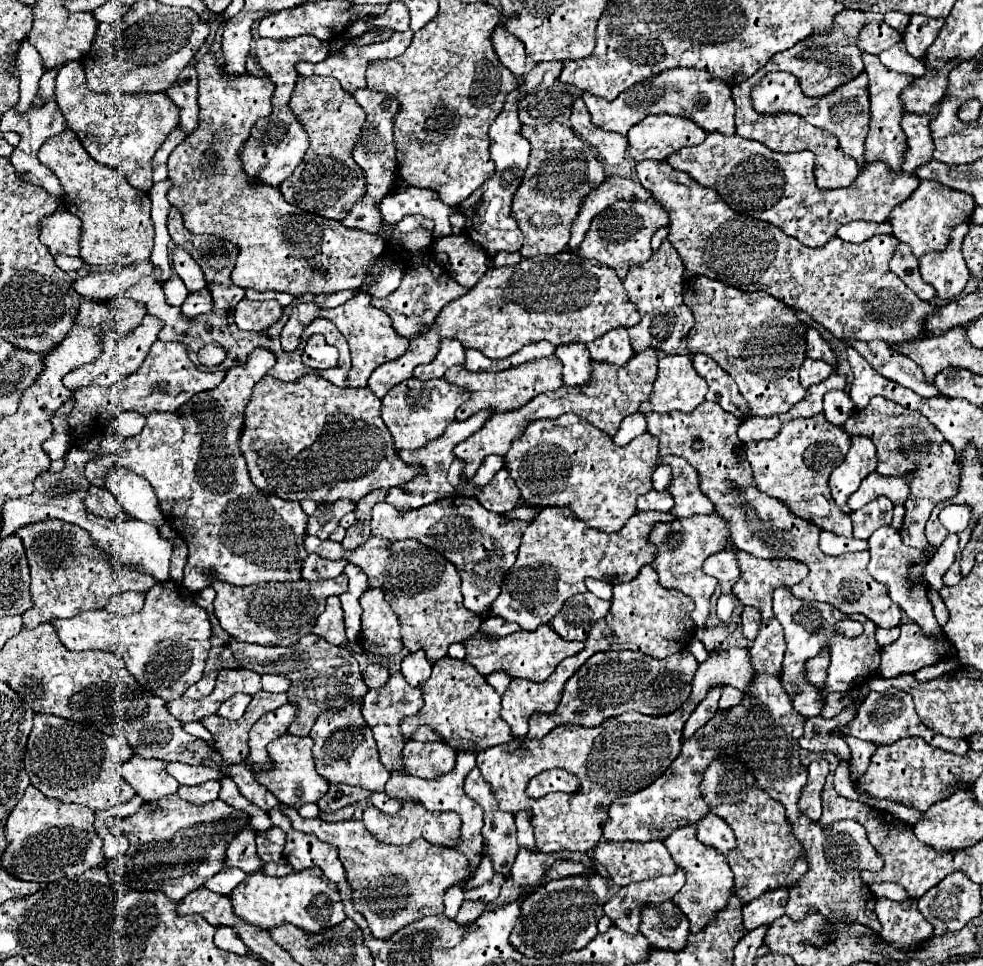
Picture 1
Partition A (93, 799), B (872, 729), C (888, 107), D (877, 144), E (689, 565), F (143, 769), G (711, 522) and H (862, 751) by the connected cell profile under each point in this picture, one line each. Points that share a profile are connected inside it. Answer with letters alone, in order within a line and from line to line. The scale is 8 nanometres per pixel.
A
B
C D
E G
F
H

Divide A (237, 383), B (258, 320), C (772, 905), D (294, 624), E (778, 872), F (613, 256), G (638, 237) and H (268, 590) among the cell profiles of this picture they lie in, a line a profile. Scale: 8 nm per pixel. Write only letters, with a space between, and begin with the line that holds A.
A
B
C
D H
E
F G

